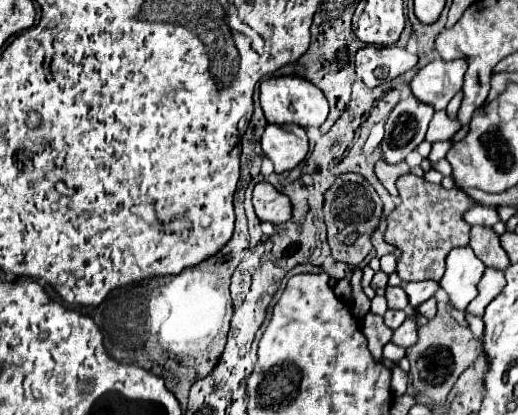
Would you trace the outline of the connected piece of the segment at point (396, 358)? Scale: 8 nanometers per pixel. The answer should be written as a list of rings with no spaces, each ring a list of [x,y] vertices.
[[[387,343],[387,345],[383,347],[383,355],[385,355],[387,359],[391,359],[393,363],[399,363],[399,361],[405,357],[405,349],[399,347],[399,345],[395,345],[395,343]]]

